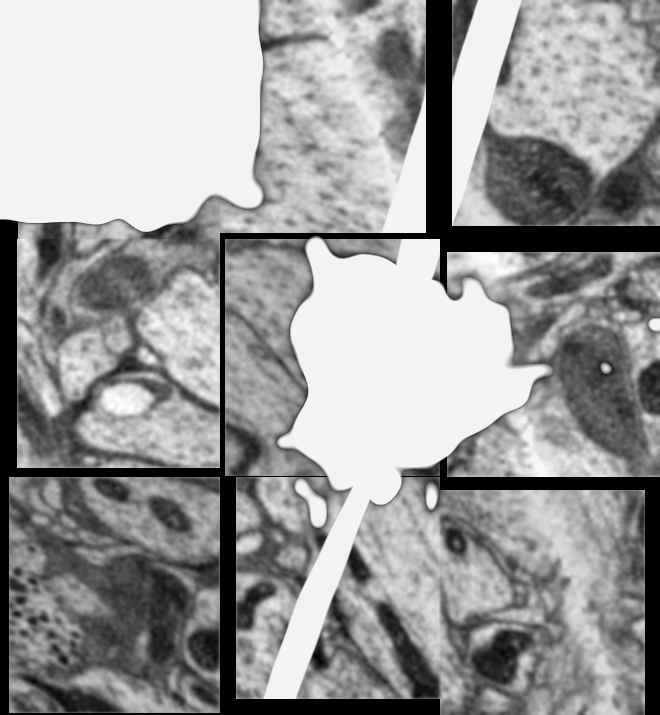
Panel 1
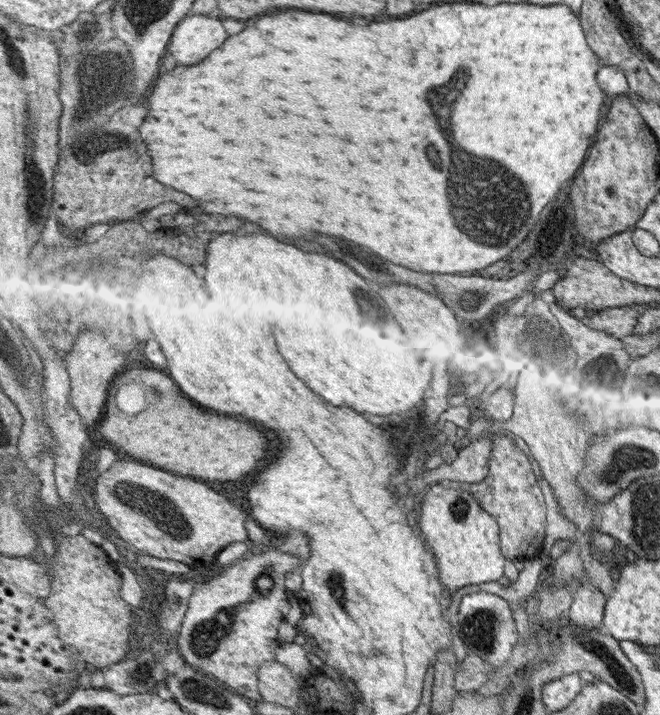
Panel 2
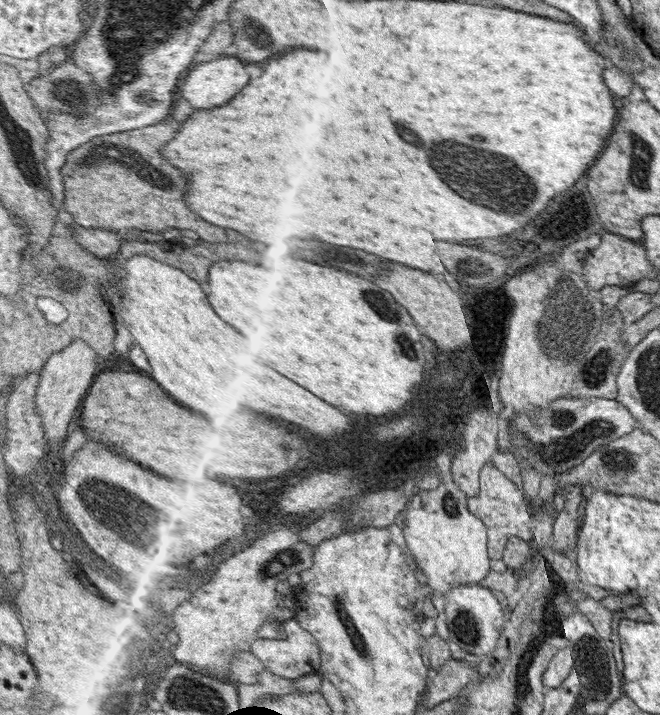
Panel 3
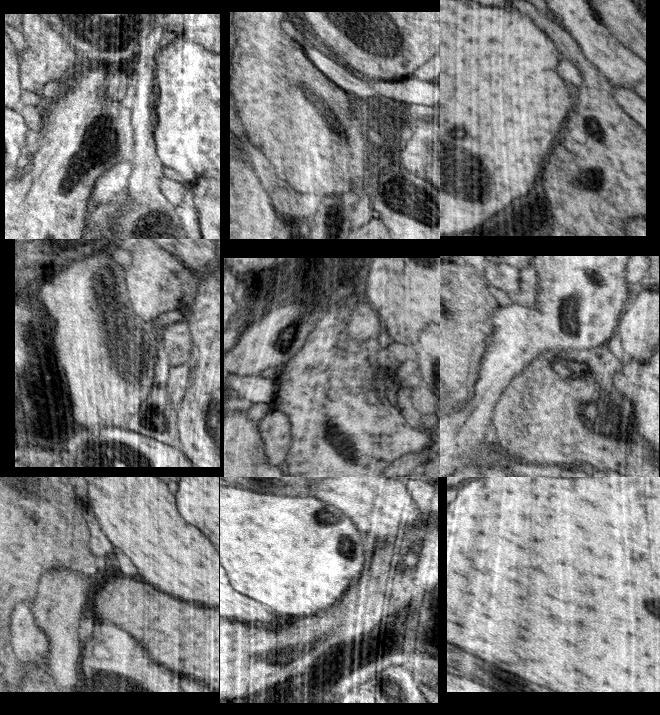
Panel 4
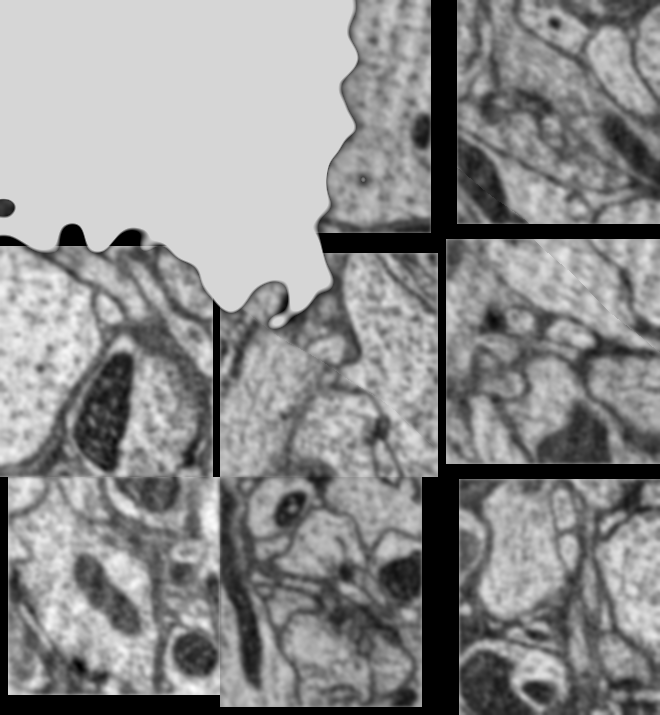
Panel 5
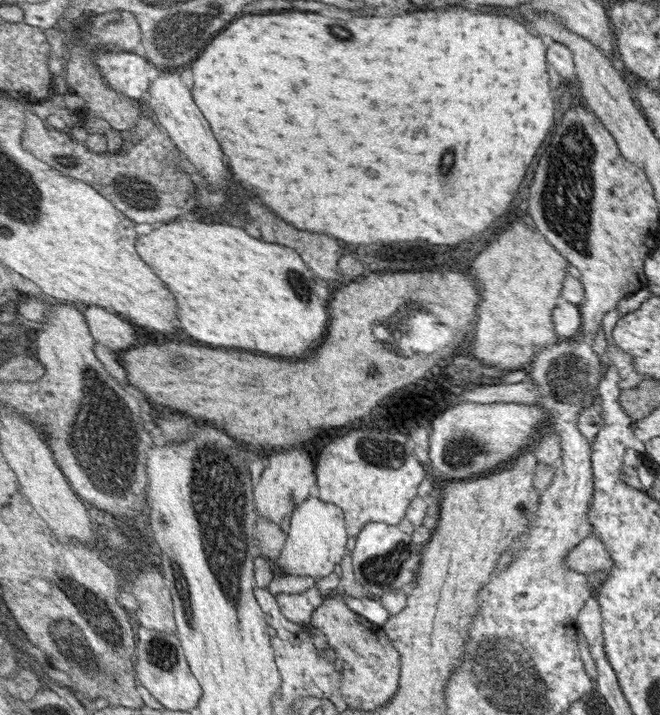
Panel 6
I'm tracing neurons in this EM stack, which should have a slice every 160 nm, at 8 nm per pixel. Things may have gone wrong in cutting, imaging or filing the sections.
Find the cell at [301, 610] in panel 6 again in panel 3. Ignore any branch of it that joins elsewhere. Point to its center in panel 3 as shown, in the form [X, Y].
[297, 656]

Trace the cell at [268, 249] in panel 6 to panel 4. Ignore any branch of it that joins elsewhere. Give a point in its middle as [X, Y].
[287, 553]

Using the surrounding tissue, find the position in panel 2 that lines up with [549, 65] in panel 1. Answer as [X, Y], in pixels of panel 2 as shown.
[522, 72]

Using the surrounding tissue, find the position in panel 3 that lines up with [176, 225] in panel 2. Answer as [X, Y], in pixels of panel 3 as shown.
[197, 254]

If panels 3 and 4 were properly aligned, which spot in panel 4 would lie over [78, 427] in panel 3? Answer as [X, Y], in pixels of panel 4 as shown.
[95, 636]

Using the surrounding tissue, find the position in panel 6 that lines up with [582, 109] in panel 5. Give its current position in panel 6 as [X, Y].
[147, 145]

